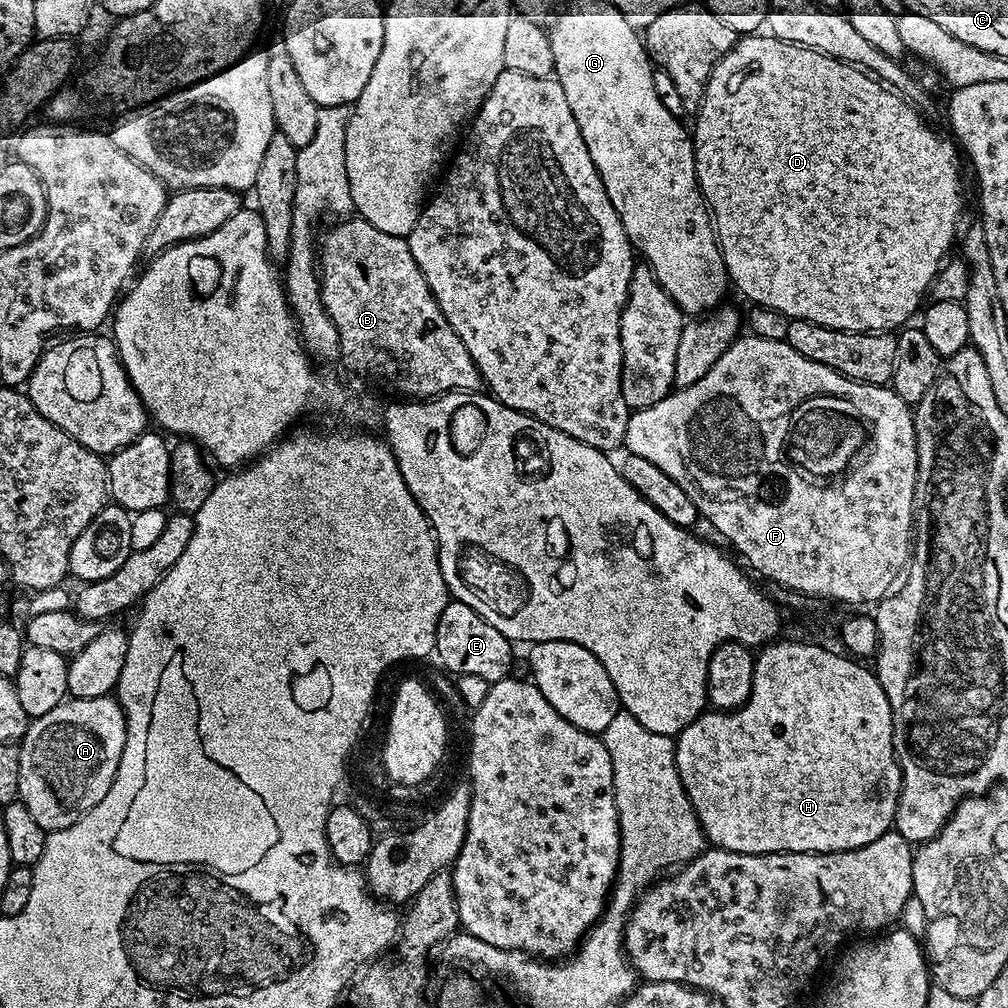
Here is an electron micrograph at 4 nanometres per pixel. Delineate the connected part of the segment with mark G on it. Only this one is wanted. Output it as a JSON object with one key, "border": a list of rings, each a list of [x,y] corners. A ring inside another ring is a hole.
{"border":[[[611,3],[605,4],[580,4],[577,8],[568,8],[565,12],[557,11],[550,27],[547,29],[550,38],[550,50],[554,50],[554,79],[560,83],[566,94],[566,102],[570,102],[570,110],[582,130],[582,142],[586,142],[586,150],[590,150],[590,158],[594,158],[594,166],[606,186],[606,194],[610,194],[610,202],[614,202],[614,210],[618,210],[618,218],[628,235],[628,241],[633,249],[642,255],[643,263],[651,268],[658,278],[658,282],[670,294],[670,298],[680,308],[681,312],[689,317],[696,318],[701,314],[711,311],[721,303],[724,291],[730,288],[730,277],[724,268],[724,256],[720,253],[720,241],[716,239],[716,229],[712,213],[703,194],[700,193],[700,183],[696,177],[696,145],[692,143],[689,129],[684,129],[681,117],[670,114],[666,106],[662,106],[662,98],[654,91],[654,78],[652,73],[654,65],[648,58],[648,51],[644,49],[641,33],[637,31],[626,16]]]}

